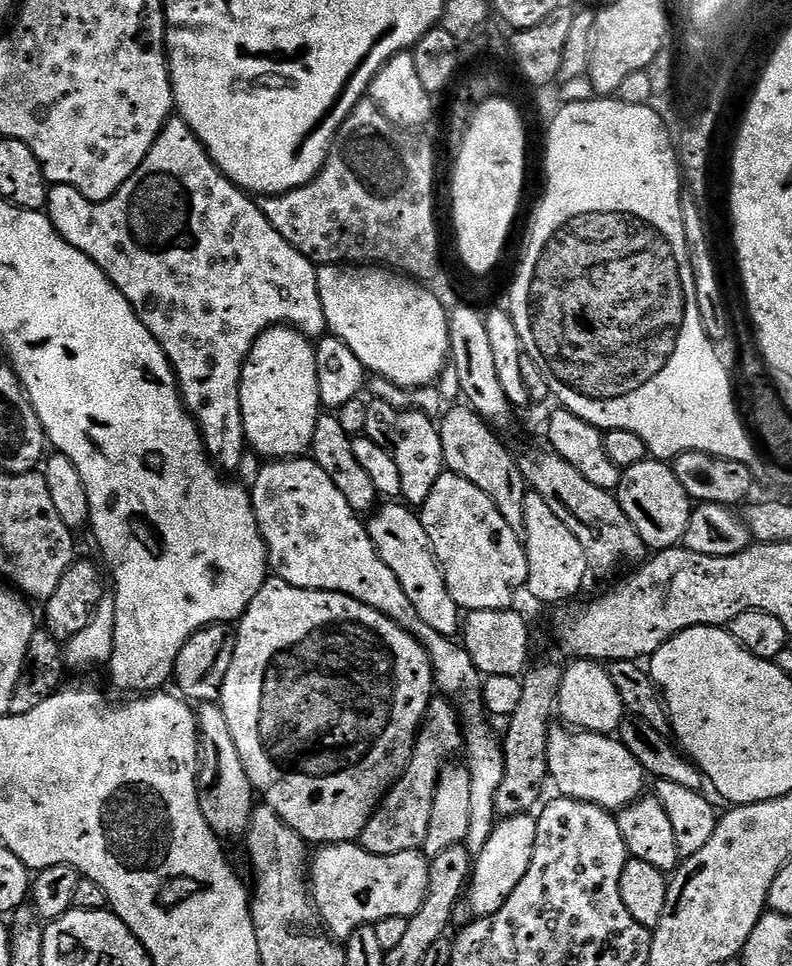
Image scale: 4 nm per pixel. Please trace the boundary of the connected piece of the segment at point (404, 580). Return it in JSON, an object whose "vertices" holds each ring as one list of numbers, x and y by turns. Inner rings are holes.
{"vertices":[[400,502,385,504,388,504,385,508,377,507,367,521,368,533,382,562,386,562,390,570,394,570,394,578,398,578,402,590,406,590,406,598,410,598,414,610,418,610,418,618,422,618,426,626,438,630,438,634,443,636,459,637,462,632,462,610,456,605,454,598,450,598,450,590,444,581,444,571,436,561,430,538,419,515]]}

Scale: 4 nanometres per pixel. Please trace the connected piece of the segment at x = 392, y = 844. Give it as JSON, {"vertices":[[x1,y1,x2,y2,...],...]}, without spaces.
{"vertices":[[434,698,428,703,406,770,396,779,362,830,358,843,370,854,389,856,423,849,440,771,451,761,448,759,462,748,462,724,456,721,456,712,447,703,451,704,444,698]]}

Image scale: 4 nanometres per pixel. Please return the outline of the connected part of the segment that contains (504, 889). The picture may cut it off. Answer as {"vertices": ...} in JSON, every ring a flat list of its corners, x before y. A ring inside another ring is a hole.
{"vertices":[[532,814,514,816,497,823,486,846,482,846,482,850,474,856,472,878,466,889,466,903,473,917,496,916,498,910,502,910,506,898,514,894,514,886,518,886,518,882,526,878,526,870,530,870,537,834,536,816]]}

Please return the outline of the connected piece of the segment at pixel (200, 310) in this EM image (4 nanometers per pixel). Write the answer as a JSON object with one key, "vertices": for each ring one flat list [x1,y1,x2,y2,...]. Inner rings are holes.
{"vertices":[[174,114,165,122,154,146,150,146,150,154,146,154,146,158,142,158,142,166,138,166,138,170,134,170,134,174,130,174,130,178,126,178,126,182,111,198,96,204,92,200,87,200,78,190,74,190,74,186,53,184,48,190,46,215,65,242,74,246,82,254,86,254,86,258,90,258,108,275,112,285,124,295,126,302,130,302,130,306,138,314,142,326,146,326,146,330,150,330,150,334,154,334,154,338,162,346,170,366,176,371,176,384,180,388,180,396,184,399,188,413,196,419,196,424,204,436,204,448,208,452,208,457,217,469,223,470,225,473,235,473,244,460,246,451,242,406,240,405,240,379,242,378,242,366,246,362,254,342,265,330,277,326,296,328,303,336,309,338,320,338,325,335,328,323,322,306,322,298,318,294,317,265,307,260,298,250,294,250,294,246,290,246,290,242,286,242,286,238,282,238,282,234,278,234,278,230,274,230,274,226,268,221,266,214,262,214,259,203,249,193,239,188,237,184,229,182,220,173,218,166,208,156,208,151,204,149,202,142,194,134,194,130,190,130,190,126,179,114]]}

